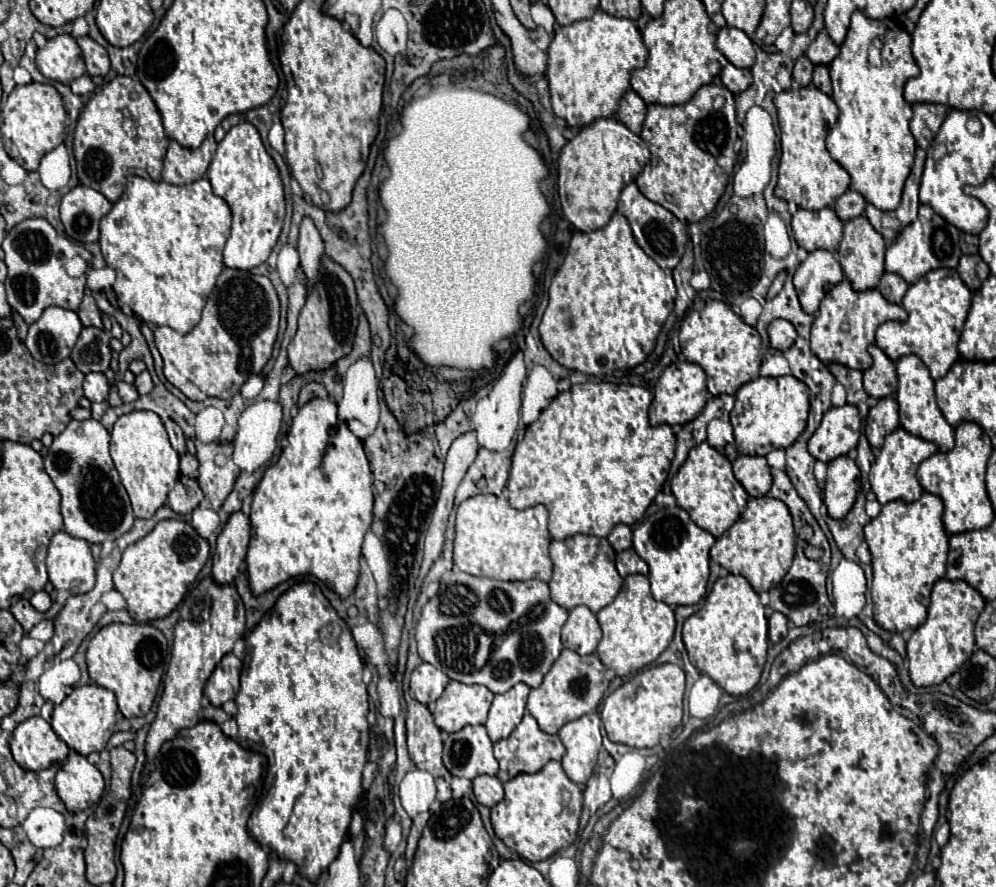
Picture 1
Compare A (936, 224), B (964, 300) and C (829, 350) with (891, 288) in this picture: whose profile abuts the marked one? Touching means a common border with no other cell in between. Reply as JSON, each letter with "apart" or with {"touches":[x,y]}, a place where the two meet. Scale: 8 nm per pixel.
{"A":{"touches":[899,275]},"B":{"touches":[904,294]},"C":{"touches":[886,297]}}

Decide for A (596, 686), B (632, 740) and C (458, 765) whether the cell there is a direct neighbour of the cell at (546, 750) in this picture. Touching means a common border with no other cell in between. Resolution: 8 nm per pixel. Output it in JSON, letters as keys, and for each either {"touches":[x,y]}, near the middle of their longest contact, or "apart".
{"A":{"touches":[538,724]},"B":"apart","C":{"touches":[496,759]}}

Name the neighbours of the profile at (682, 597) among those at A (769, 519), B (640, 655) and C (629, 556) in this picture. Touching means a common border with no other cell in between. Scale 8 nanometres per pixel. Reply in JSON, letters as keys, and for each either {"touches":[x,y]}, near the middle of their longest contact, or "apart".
{"A":{"touches":[709,551]},"B":{"touches":[654,597]},"C":{"touches":[642,559]}}

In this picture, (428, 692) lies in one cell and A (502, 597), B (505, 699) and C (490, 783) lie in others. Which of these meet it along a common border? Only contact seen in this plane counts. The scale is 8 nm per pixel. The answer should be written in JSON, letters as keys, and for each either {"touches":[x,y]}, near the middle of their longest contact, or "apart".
{"A":{"touches":[438,669]},"B":"apart","C":"apart"}

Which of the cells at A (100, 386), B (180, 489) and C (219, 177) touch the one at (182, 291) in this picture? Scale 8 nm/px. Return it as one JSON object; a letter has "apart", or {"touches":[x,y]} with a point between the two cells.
{"A":"apart","B":"apart","C":{"touches":[231,217]}}

